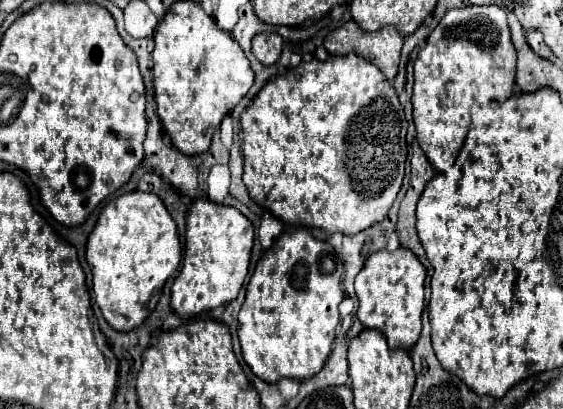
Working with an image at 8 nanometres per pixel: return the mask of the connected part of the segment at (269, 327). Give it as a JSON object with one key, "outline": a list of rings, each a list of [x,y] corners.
{"outline":[[[295,229],[293,233],[283,233],[283,235],[273,243],[273,247],[263,253],[263,257],[259,259],[259,263],[257,263],[257,267],[255,267],[255,273],[253,273],[249,285],[247,285],[247,295],[245,295],[243,307],[241,307],[241,311],[239,311],[239,331],[237,331],[239,343],[241,343],[241,355],[243,355],[245,363],[249,365],[249,369],[253,371],[253,375],[257,375],[259,379],[263,379],[263,381],[267,381],[267,383],[277,383],[277,381],[281,381],[283,377],[291,377],[291,379],[299,379],[299,381],[301,381],[301,379],[309,379],[309,377],[313,377],[317,371],[321,371],[321,367],[325,365],[325,359],[329,357],[331,345],[333,345],[333,341],[335,341],[335,329],[337,329],[337,325],[339,325],[339,311],[337,311],[337,307],[339,307],[341,299],[345,297],[345,293],[343,293],[343,289],[341,289],[341,275],[343,275],[343,265],[341,265],[339,257],[335,255],[333,247],[331,247],[327,241],[317,241],[307,229]]]}

